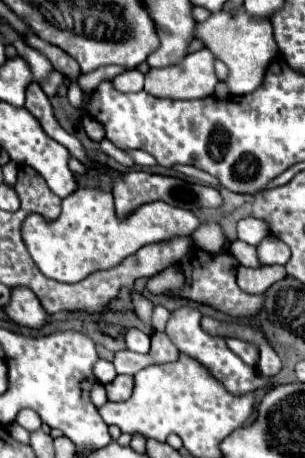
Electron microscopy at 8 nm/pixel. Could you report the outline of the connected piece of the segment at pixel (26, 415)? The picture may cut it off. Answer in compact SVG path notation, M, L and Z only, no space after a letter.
M22 409L22 411L18 413L16 421L18 421L24 429L28 429L28 431L36 431L36 429L40 429L40 425L42 425L40 417L38 417L32 409Z

